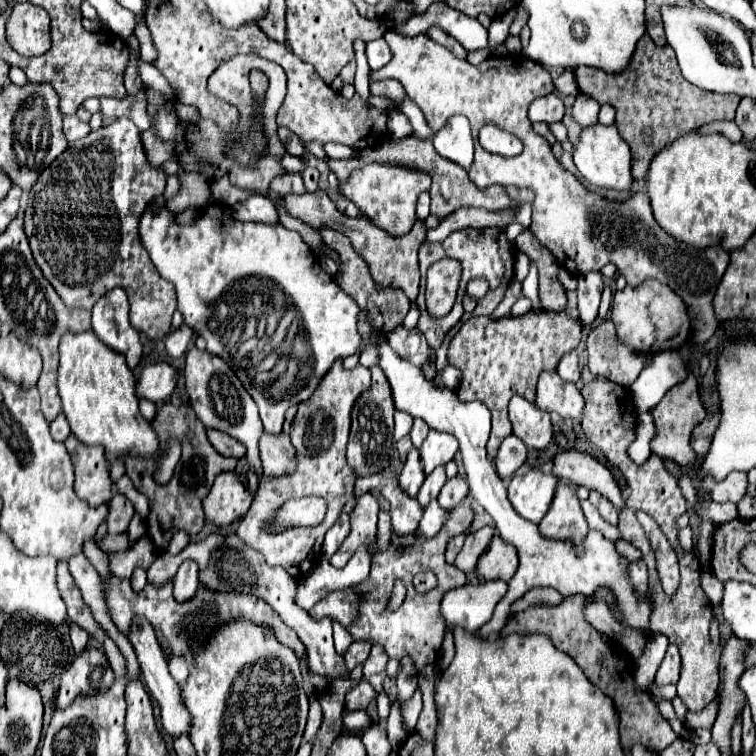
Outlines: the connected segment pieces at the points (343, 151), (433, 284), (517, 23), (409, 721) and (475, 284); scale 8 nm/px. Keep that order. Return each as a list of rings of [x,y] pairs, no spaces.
[[[333,142],[325,144],[324,150],[331,159],[352,159],[355,155],[354,149]]]
[[[444,257],[430,265],[426,277],[426,307],[430,315],[442,317],[452,309],[460,277],[462,265],[458,259]]]
[[[519,7],[517,9],[516,19],[513,20],[510,29],[509,35],[518,36],[522,30],[522,28],[527,24],[528,21],[528,13],[525,9]]]
[[[416,689],[412,699],[406,701],[406,705],[402,705],[402,715],[404,715],[404,721],[410,729],[414,729],[414,723],[418,721],[420,711],[422,711],[422,693],[420,693],[420,689]]]
[[[482,279],[470,281],[470,285],[468,285],[468,289],[466,289],[468,297],[472,297],[472,299],[476,299],[476,301],[480,301],[480,299],[486,295],[486,291],[488,291],[488,285],[486,285],[486,281],[482,281]]]

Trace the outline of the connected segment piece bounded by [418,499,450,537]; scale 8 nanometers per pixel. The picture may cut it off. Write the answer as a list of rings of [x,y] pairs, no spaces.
[[[433,499],[430,505],[424,509],[424,515],[420,519],[420,525],[418,525],[418,531],[426,537],[434,537],[434,533],[438,533],[442,529],[442,525],[446,523],[448,519],[448,513],[450,511],[444,511],[439,504],[437,499]]]

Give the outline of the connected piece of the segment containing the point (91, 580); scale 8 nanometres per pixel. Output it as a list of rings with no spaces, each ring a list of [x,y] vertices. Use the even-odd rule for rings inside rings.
[[[74,555],[70,561],[70,573],[82,593],[82,599],[86,601],[86,605],[90,605],[94,619],[102,625],[102,629],[106,629],[106,633],[116,641],[116,645],[120,647],[122,655],[128,661],[128,677],[134,679],[140,673],[140,665],[136,661],[136,653],[134,647],[126,641],[124,633],[110,621],[110,613],[108,613],[108,605],[104,599],[104,591],[102,591],[102,577],[100,573],[94,569],[94,565],[88,561],[86,555]]]

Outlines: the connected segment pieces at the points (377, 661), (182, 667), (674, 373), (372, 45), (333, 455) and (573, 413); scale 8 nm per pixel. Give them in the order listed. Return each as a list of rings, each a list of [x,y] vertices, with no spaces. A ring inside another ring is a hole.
[[[372,645],[372,651],[370,651],[368,659],[364,661],[364,679],[374,685],[376,693],[380,693],[382,689],[388,691],[390,701],[394,701],[396,685],[394,685],[394,681],[390,681],[386,677],[386,661],[388,661],[388,655],[382,649],[382,645]]]
[[[170,655],[170,657],[168,657],[168,665],[170,665],[170,673],[174,673],[176,681],[184,683],[184,681],[188,679],[190,669],[188,669],[188,663],[186,663],[184,657],[174,657],[174,655]]]
[[[662,351],[654,355],[650,367],[644,367],[638,379],[630,385],[630,393],[638,411],[654,409],[664,393],[688,375],[686,363],[678,351]]]
[[[374,39],[366,43],[366,57],[370,63],[370,69],[380,69],[390,61],[390,47],[384,39]]]
[[[338,359],[332,369],[324,375],[314,395],[298,405],[298,413],[292,423],[292,441],[298,453],[298,469],[294,475],[284,475],[280,479],[260,479],[258,495],[252,501],[250,511],[246,517],[242,517],[236,533],[242,539],[242,543],[250,545],[252,549],[260,551],[268,565],[282,565],[282,567],[300,567],[302,561],[308,557],[318,557],[324,533],[334,525],[338,515],[350,513],[354,509],[354,481],[356,475],[346,463],[346,443],[348,443],[348,431],[350,431],[350,413],[356,403],[356,399],[370,389],[370,369],[368,367],[354,367],[344,369],[342,359]],[[316,495],[328,501],[328,509],[324,515],[324,521],[316,527],[288,527],[280,533],[268,531],[268,525],[276,517],[278,509],[288,499],[300,499]]]
[[[542,373],[538,379],[536,405],[548,413],[558,413],[564,419],[576,419],[582,415],[584,397],[574,383],[562,381],[556,373]]]

